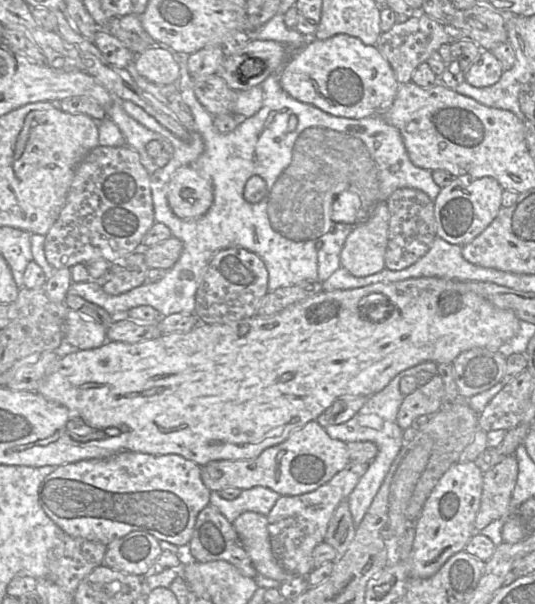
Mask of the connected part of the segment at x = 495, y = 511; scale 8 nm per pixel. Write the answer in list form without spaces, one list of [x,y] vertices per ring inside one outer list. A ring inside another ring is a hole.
[[[513,455],[483,473],[482,494],[475,529],[481,531],[490,522],[512,514],[510,500],[517,481],[518,462]]]

